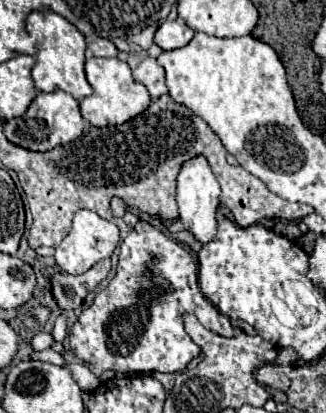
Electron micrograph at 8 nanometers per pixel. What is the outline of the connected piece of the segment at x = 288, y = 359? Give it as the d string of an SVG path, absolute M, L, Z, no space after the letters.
M292 347L278 349L278 357L274 363L277 365L294 365L296 363L296 351Z

